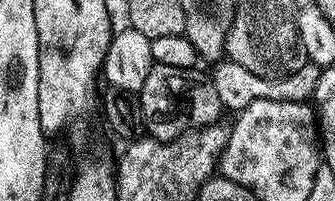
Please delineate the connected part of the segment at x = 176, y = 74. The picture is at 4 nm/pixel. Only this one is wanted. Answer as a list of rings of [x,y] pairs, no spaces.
[[[154,64],[148,70],[148,78],[144,78],[144,86],[137,92],[138,105],[142,111],[142,126],[145,135],[154,136],[158,140],[174,140],[181,136],[183,132],[189,132],[191,129],[205,128],[207,124],[215,123],[218,116],[224,112],[224,105],[218,100],[218,95],[214,93],[213,87],[198,88],[194,92],[194,109],[190,116],[174,117],[174,96],[182,92],[185,84],[198,84],[202,76],[198,70],[189,68],[177,68],[176,66],[164,66],[163,64]]]

